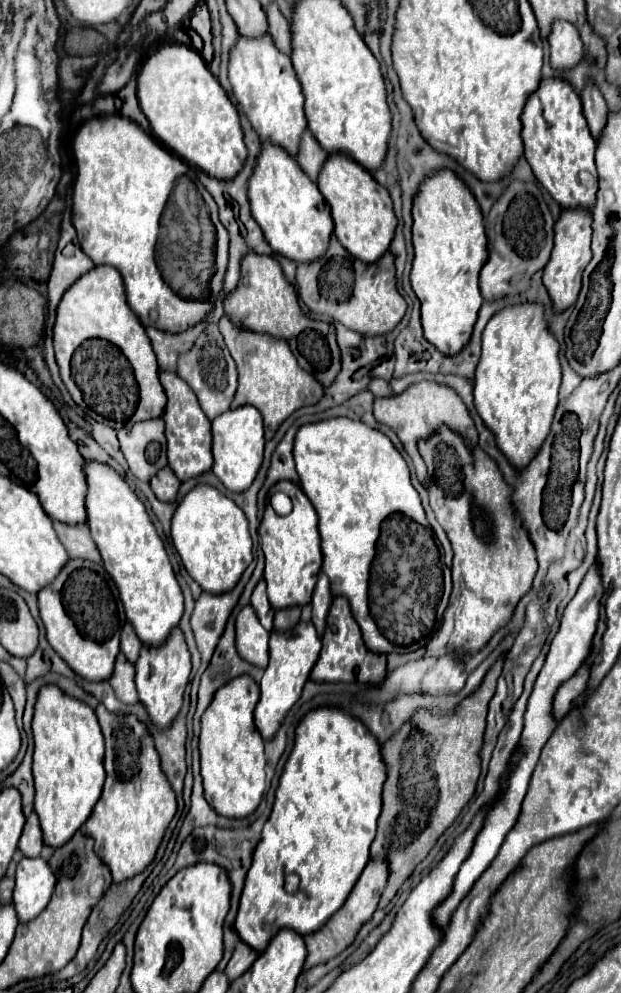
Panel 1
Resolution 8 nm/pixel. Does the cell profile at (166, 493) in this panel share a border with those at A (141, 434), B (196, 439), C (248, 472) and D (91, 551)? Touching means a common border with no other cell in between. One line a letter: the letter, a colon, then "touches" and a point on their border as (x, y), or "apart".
A: touches (158, 473)
B: touches (174, 473)
C: apart
D: apart

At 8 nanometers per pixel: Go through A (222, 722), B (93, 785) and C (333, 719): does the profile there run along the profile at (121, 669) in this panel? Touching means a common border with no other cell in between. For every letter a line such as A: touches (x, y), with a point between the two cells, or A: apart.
A: apart
B: apart
C: apart

